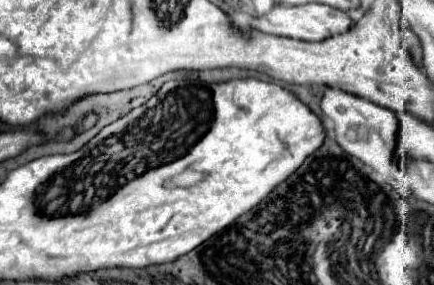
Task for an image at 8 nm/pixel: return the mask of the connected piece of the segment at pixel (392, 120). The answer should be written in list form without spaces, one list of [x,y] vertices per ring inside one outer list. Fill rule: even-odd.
[[[326,88],[324,98],[322,98],[322,114],[326,124],[330,126],[336,142],[350,154],[368,164],[370,168],[376,170],[376,162],[384,168],[384,156],[394,154],[394,138],[398,132],[398,120],[392,110],[378,106],[370,100],[364,100],[360,96],[354,96],[350,92],[342,92],[338,88]]]

